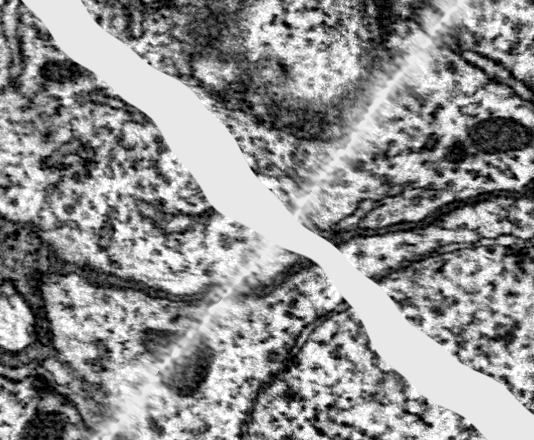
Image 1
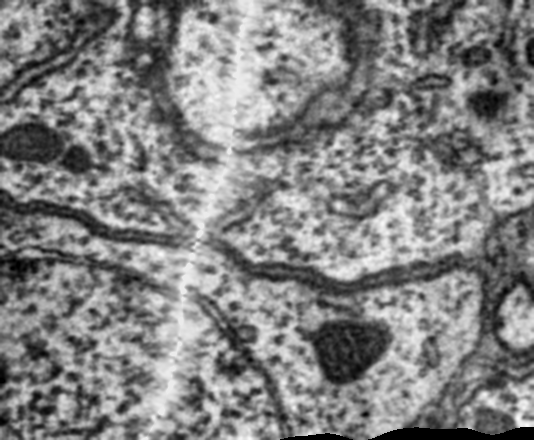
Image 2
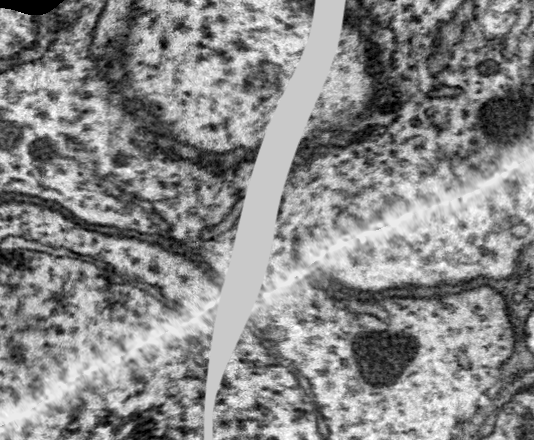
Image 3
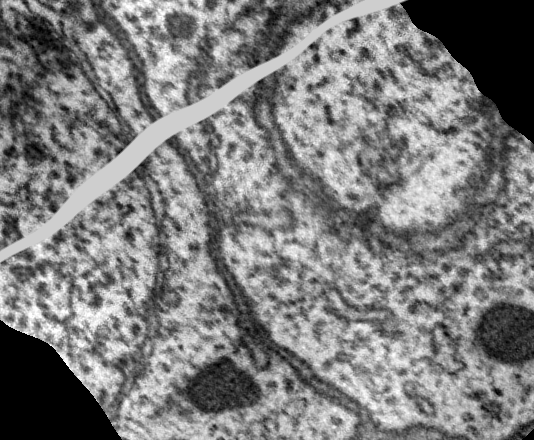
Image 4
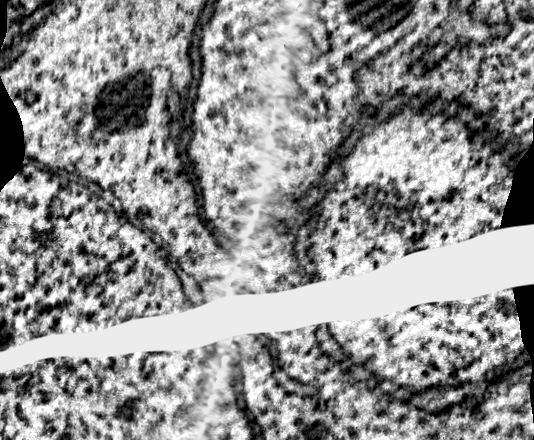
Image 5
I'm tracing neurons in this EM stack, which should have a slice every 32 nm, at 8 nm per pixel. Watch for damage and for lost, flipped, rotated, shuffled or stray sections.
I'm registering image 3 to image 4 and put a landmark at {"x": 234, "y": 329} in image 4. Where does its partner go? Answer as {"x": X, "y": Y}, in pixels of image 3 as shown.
{"x": 337, "y": 312}

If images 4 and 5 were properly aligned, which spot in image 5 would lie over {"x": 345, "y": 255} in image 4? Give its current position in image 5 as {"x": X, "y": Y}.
{"x": 303, "y": 174}

